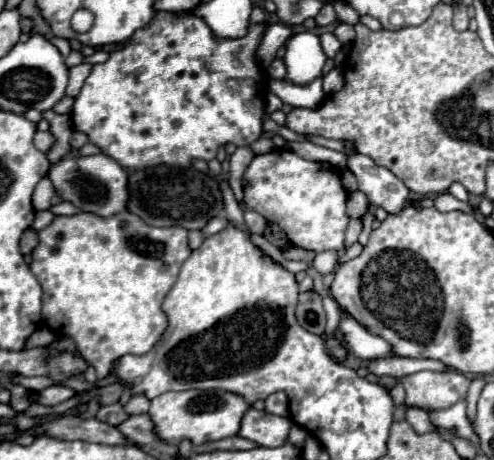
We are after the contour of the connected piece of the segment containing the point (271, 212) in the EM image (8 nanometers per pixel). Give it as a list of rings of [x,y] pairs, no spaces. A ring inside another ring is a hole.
[[[277,148],[269,154],[257,154],[243,174],[245,204],[263,214],[267,220],[277,220],[283,234],[293,246],[325,252],[345,248],[347,216],[347,190],[343,188],[341,174],[329,162],[313,162],[297,156],[291,150]]]

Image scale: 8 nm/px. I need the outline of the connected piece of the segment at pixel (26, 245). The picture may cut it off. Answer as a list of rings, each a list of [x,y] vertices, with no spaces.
[[[27,230],[23,236],[21,236],[21,252],[23,254],[29,254],[37,244],[37,232],[35,230]]]

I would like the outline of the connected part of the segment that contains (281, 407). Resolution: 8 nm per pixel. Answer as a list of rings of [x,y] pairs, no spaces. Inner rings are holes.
[[[283,392],[271,394],[271,396],[265,400],[265,412],[275,414],[275,416],[283,416],[283,418],[289,418],[289,404],[287,404],[287,396],[285,396]]]

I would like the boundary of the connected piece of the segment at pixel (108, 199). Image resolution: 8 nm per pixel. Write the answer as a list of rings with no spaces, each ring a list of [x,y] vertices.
[[[93,154],[85,158],[65,156],[59,162],[51,164],[47,172],[55,194],[63,200],[79,208],[81,212],[89,212],[101,218],[115,216],[127,208],[129,202],[129,170],[119,166],[113,158],[105,154]]]

